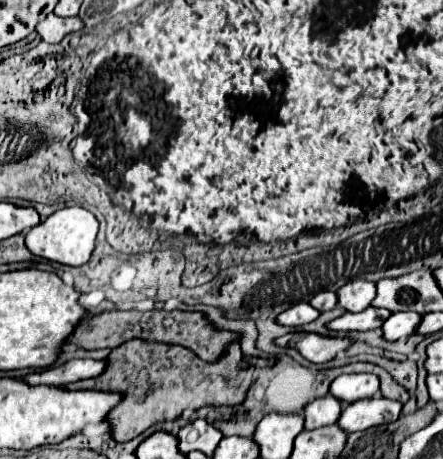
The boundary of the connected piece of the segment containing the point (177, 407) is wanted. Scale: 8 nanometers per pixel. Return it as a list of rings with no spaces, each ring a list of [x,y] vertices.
[[[133,338],[133,340],[123,342],[121,346],[113,348],[107,362],[109,362],[109,366],[101,376],[69,384],[67,388],[71,388],[71,390],[77,390],[77,388],[115,390],[115,392],[125,394],[121,404],[109,414],[109,420],[113,424],[113,436],[115,436],[117,442],[133,440],[135,436],[139,436],[143,430],[147,430],[155,422],[175,420],[175,418],[181,416],[181,412],[185,408],[199,410],[201,406],[223,406],[223,404],[225,406],[237,406],[237,404],[241,404],[245,400],[245,394],[247,394],[249,386],[253,384],[253,370],[255,370],[255,368],[247,368],[247,370],[237,368],[237,370],[231,370],[229,374],[225,374],[223,372],[223,362],[211,364],[211,362],[205,362],[199,356],[195,356],[193,350],[189,350],[185,346],[175,346],[175,344],[165,344],[165,342],[145,342],[141,338]]]

